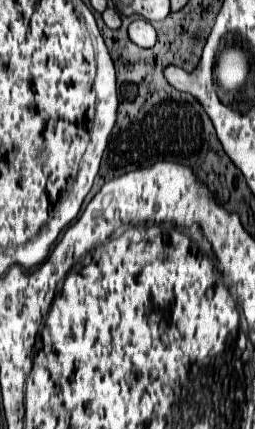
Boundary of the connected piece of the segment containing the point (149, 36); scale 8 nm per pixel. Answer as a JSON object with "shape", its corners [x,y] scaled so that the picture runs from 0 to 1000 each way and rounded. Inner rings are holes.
{"shape":[[[529,44],[529,49],[514,49],[498,77],[506,77],[506,91],[514,91],[529,105],[545,105],[545,110],[600,110],[600,105],[608,105],[608,86],[616,86],[616,82],[608,82],[608,68],[600,68],[592,54],[569,49],[569,44]]]}

